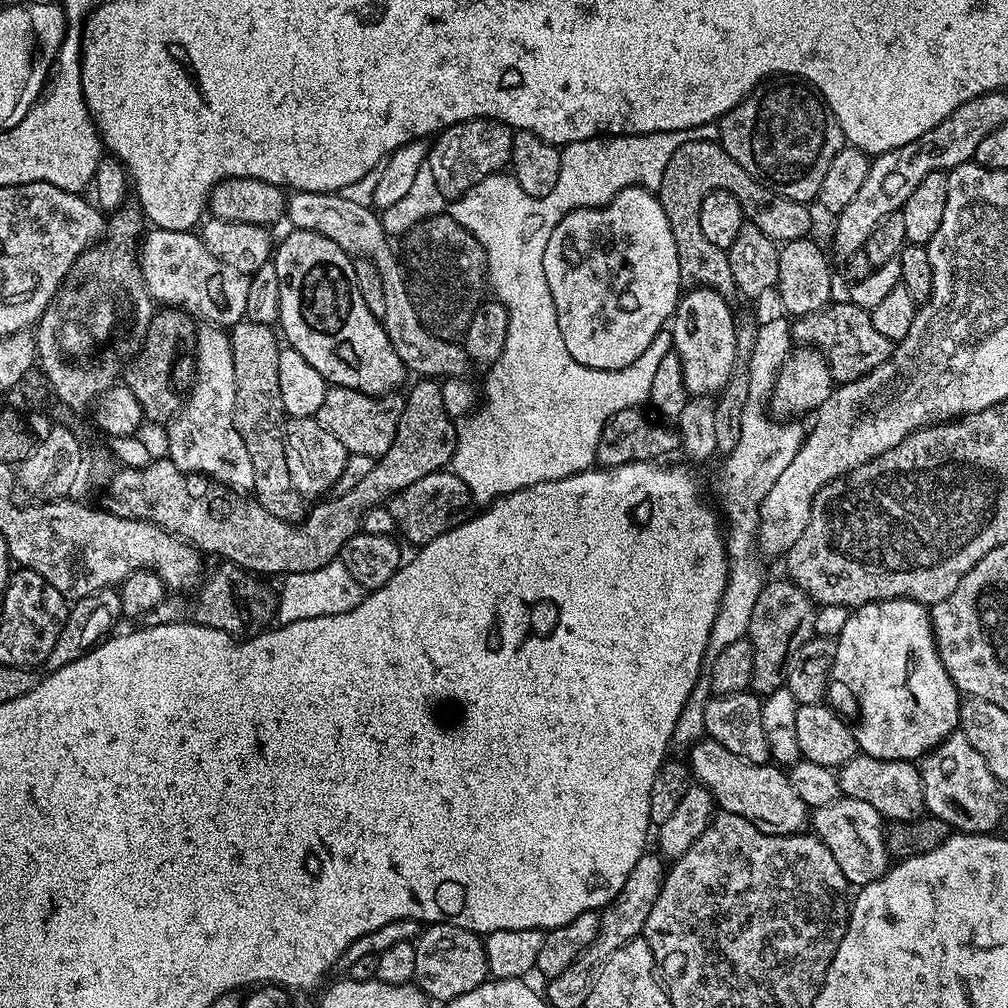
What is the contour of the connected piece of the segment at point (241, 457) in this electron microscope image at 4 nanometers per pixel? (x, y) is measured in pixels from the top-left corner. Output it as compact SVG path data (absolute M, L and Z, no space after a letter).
M204 326L197 331L196 355L194 357L194 379L190 385L190 391L187 393L184 404L180 407L180 411L177 412L166 425L166 431L168 431L168 452L166 452L166 456L167 459L174 462L174 466L178 466L178 470L182 470L186 474L199 474L209 481L215 482L217 485L244 494L254 486L254 462L250 462L250 454L246 450L246 445L242 443L242 434L238 434L238 430L234 426L234 354L230 350L228 338L229 333L219 326Z

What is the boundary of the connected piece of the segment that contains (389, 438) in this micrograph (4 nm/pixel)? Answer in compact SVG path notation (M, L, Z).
M332 386L326 398L322 398L322 406L318 406L314 419L330 430L330 434L334 434L334 438L346 446L348 453L379 458L386 454L386 450L390 450L390 442L394 442L401 407L401 397L396 397L396 394L367 396L358 390Z

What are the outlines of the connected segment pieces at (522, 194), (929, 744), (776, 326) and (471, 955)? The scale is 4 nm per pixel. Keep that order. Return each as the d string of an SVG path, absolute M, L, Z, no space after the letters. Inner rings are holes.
M710 123L687 128L686 130L678 130L677 132L645 131L643 133L644 136L616 135L604 134L599 138L563 145L560 154L562 170L558 170L558 186L554 186L554 190L550 190L550 194L546 194L542 198L534 198L530 194L526 194L526 190L522 190L522 186L518 186L518 182L510 174L497 174L488 176L482 182L478 182L465 196L455 197L449 203L452 205L446 208L447 215L453 216L467 232L474 234L474 238L480 243L480 249L484 252L484 262L486 265L486 284L492 287L491 295L495 299L500 300L502 306L506 306L508 317L510 318L510 324L506 330L506 346L502 346L502 354L487 369L488 377L484 380L484 388L482 384L482 399L479 401L478 406L473 407L472 411L456 424L456 449L452 455L450 468L451 471L456 473L458 478L462 478L462 482L466 482L466 486L472 495L473 505L487 506L492 501L497 500L499 496L505 496L511 492L529 488L540 482L554 482L558 478L566 478L579 472L589 471L596 464L598 442L602 438L602 430L608 424L608 420L614 418L614 414L618 414L627 408L640 408L647 401L658 362L662 362L662 358L666 358L666 354L670 351L669 333L662 331L656 335L654 342L650 342L648 349L634 363L625 368L621 368L618 372L587 368L586 366L582 366L582 362L574 362L574 358L570 358L570 350L566 350L566 342L562 342L562 330L558 330L558 314L554 310L554 298L550 298L550 286L546 282L546 270L542 270L542 258L546 254L546 242L550 242L550 234L554 234L554 226L558 226L558 222L562 222L562 218L566 214L570 214L579 208L600 208L604 204L609 204L622 190L633 186L656 190L662 182L662 174L665 173L666 166L670 163L670 158L673 157L674 152L680 146L688 142L714 143L720 139L720 130L715 123Z
M879 600L863 604L860 608L851 609L848 621L842 627L840 636L835 638L836 653L832 676L828 680L827 703L835 708L852 726L852 733L856 739L856 747L863 755L882 758L883 760L911 760L919 761L928 755L932 749L937 748L947 736L951 736L960 726L960 705L962 693L954 686L950 674L946 674L946 666L942 666L942 658L936 649L936 639L932 633L932 617L925 605L917 600Z
M779 315L757 325L754 348L748 359L750 394L742 410L741 437L738 438L734 450L727 453L726 464L716 482L715 503L718 505L719 515L726 521L728 585L720 603L720 613L710 634L707 650L709 657L722 654L722 650L726 650L730 642L738 642L747 637L754 602L758 602L758 594L766 583L766 575L764 576L759 562L756 561L756 535L760 529L762 498L766 498L766 490L770 490L770 486L778 482L782 470L786 470L786 466L794 462L795 455L804 445L805 425L800 425L796 420L773 418L765 406L776 384L776 376L794 346L791 321L785 315Z
M429 924L421 931L415 945L414 983L429 1001L453 1000L489 979L483 939L462 926Z

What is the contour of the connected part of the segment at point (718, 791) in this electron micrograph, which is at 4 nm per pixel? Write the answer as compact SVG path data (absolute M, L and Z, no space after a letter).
M701 738L691 745L690 771L695 783L710 790L715 807L722 812L738 814L752 821L758 830L775 836L789 836L804 832L810 820L809 806L795 793L789 773L775 763L749 764L740 757L730 754L718 742Z

